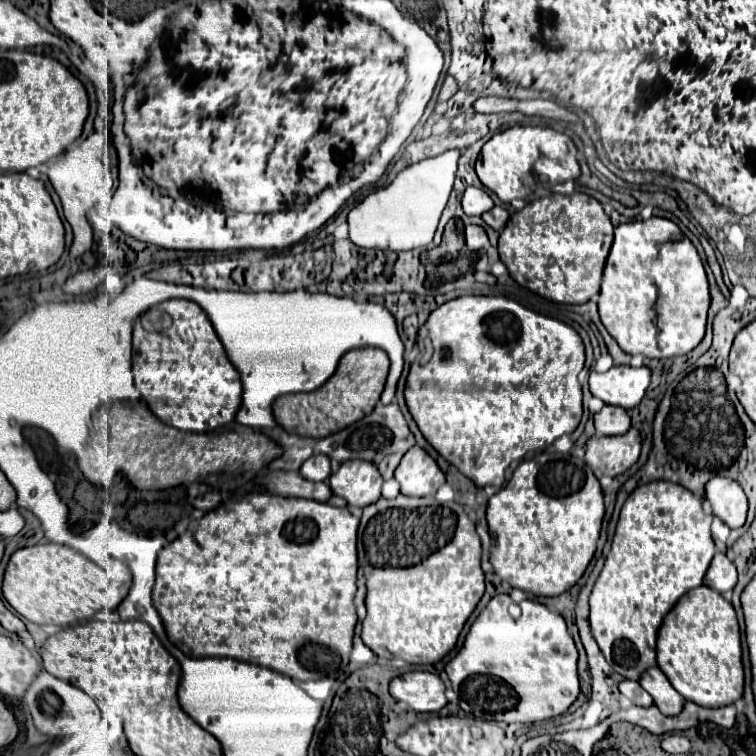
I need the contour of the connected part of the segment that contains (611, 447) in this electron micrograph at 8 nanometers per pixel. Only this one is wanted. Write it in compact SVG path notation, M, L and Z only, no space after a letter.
M631 427L625 435L617 437L591 437L587 441L585 461L593 471L601 471L609 477L625 473L631 465L637 463L641 455L641 435Z

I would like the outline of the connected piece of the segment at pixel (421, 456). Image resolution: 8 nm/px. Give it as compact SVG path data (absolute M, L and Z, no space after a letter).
M419 445L411 447L403 455L395 477L401 485L401 493L415 497L435 495L437 489L445 483L445 475L435 463L435 459L429 453L425 453Z

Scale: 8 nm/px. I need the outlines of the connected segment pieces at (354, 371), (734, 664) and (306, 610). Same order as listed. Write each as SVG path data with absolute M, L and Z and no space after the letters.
M363 347L353 349L343 355L335 375L319 389L311 393L295 393L283 395L273 403L275 421L289 433L297 433L303 437L327 437L353 425L355 421L363 419L367 413L373 411L377 405L385 379L389 371L389 357L383 349L377 347Z
M701 585L687 591L679 603L665 615L657 635L657 665L667 675L671 685L687 699L703 707L725 707L743 697L745 673L741 661L741 631L735 609L717 591Z
M271 493L261 495L233 495L227 503L219 505L219 509L207 511L201 519L189 523L189 529L177 537L173 543L163 547L157 557L157 581L155 581L155 609L163 615L163 625L171 641L191 657L233 657L239 661L247 661L253 665L261 665L273 671L279 671L291 677L297 683L323 679L323 677L339 677L349 667L349 655L353 649L353 635L357 625L357 527L359 519L349 513L349 509L333 507L329 503L319 503L311 499L295 499L295 497L279 497Z

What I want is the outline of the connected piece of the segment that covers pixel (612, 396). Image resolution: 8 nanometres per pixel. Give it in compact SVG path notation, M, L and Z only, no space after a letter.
M617 365L617 367L611 367L609 371L605 373L597 373L593 371L591 377L589 377L589 385L591 385L591 393L595 397L599 397L601 401L609 403L609 405L619 405L623 409L633 409L641 403L641 399L645 397L645 391L651 383L651 371L647 367L631 367L631 365Z

